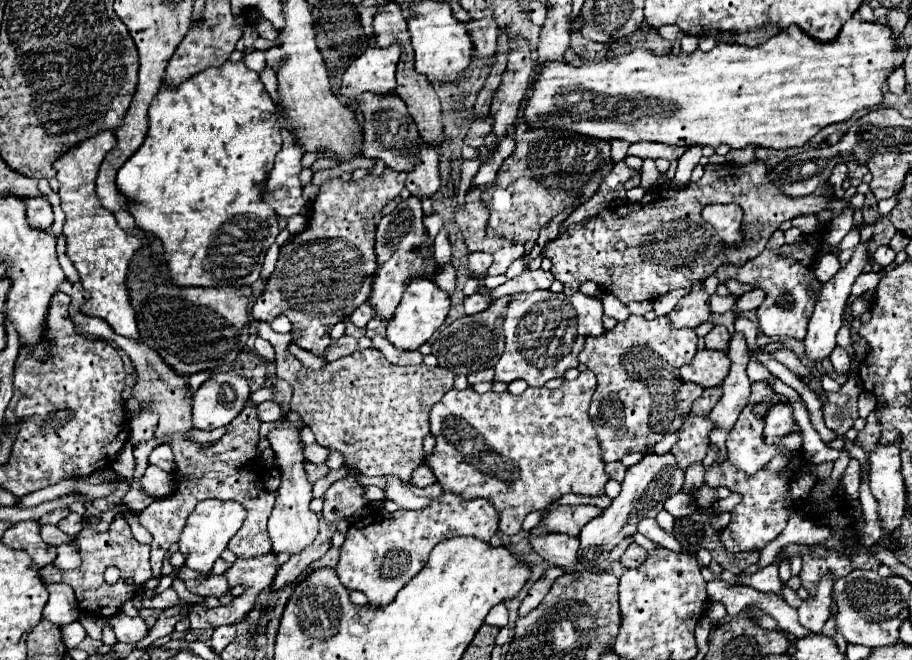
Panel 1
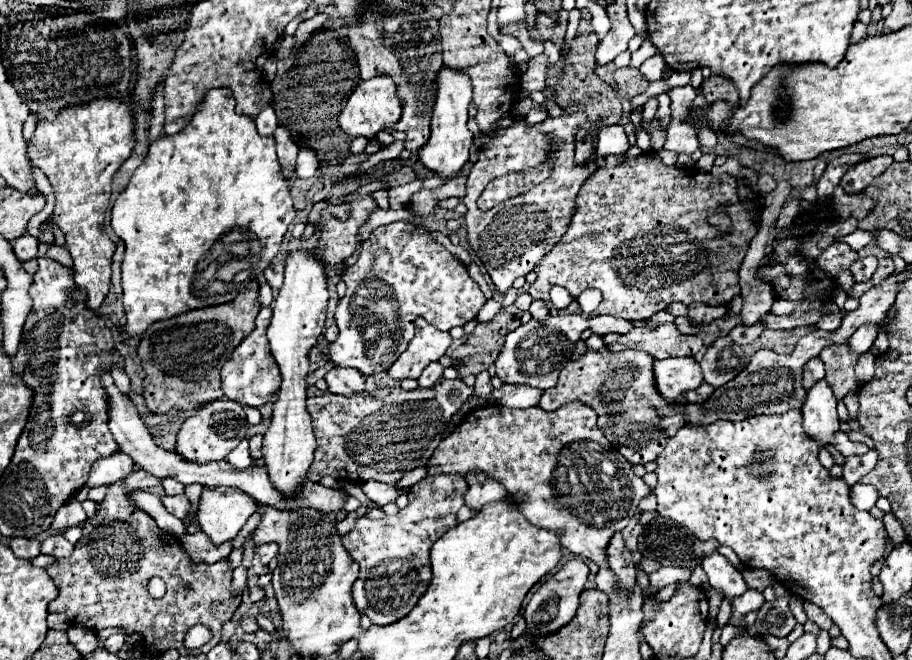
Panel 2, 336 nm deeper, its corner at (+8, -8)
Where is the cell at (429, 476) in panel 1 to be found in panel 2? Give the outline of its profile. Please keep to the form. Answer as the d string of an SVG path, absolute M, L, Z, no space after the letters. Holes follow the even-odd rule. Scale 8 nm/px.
M368 480L362 484L362 490L364 494L376 502L378 506L384 506L384 504L390 504L394 502L404 490L398 488L398 486L390 486L390 484L382 484L382 482L374 482L374 480Z

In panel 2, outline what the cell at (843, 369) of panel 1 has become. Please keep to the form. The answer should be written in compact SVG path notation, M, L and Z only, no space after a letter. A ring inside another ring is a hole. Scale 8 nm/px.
M864 324L860 326L850 338L848 338L848 348L850 352L856 352L856 354L864 354L872 348L874 340L876 340L876 334L878 334L878 326L876 324Z

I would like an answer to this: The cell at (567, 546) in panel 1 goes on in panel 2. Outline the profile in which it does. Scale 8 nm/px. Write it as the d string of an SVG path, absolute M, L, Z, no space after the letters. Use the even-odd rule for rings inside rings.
M476 472L476 476L466 476L466 480L470 486L468 496L466 496L466 506L472 508L474 512L480 512L490 502L508 498L508 492L504 486L496 484L494 480L484 480L480 472Z

